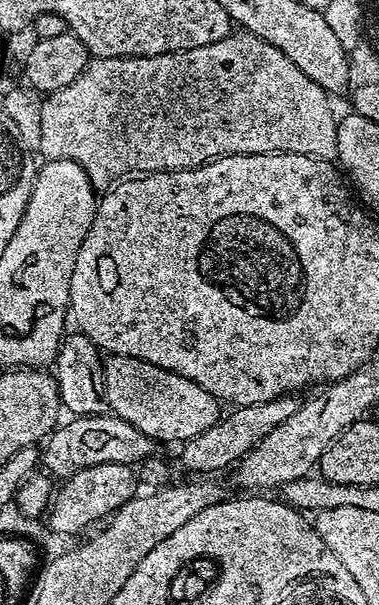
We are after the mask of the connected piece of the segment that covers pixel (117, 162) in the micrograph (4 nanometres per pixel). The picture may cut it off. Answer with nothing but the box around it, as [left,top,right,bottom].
[39,29,338,189]

